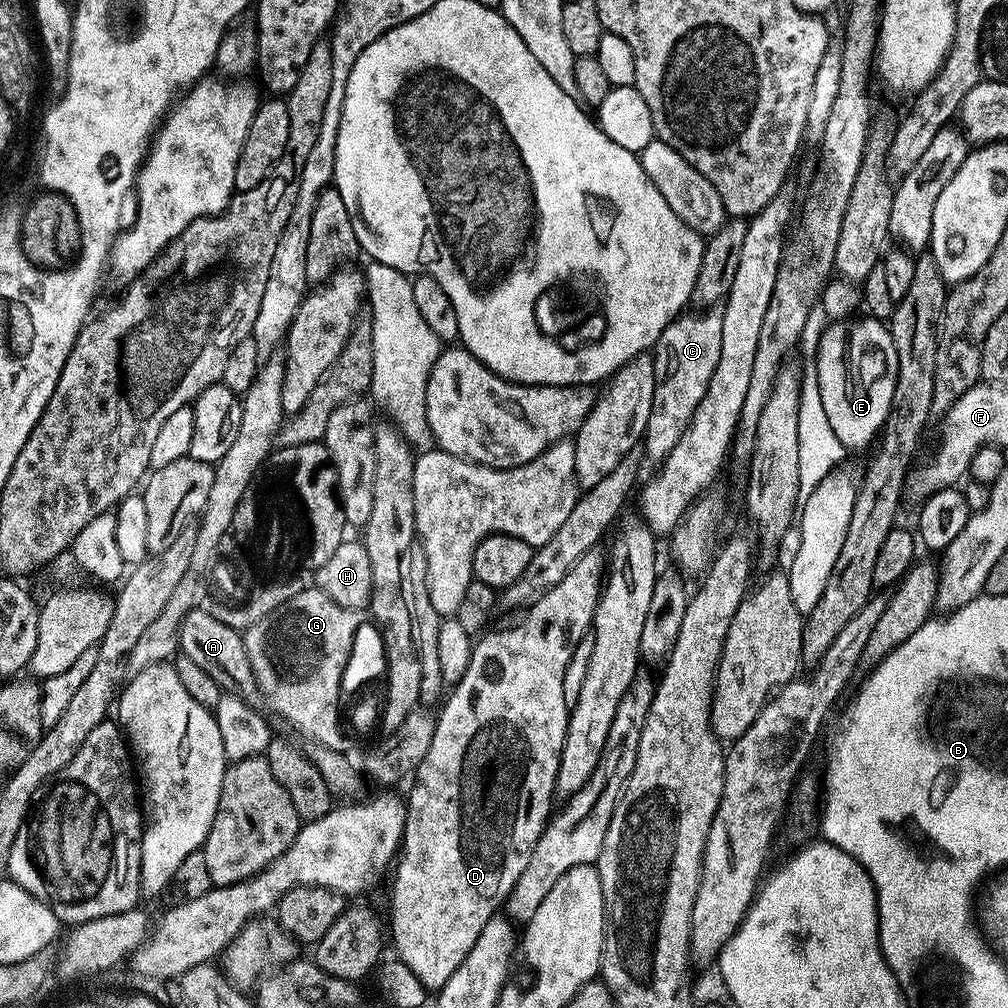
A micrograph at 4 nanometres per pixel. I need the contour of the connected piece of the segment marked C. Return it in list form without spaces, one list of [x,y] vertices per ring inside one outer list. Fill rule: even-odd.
[[[713,306],[695,313],[697,316],[681,314],[671,320],[656,339],[654,349],[654,407],[650,410],[650,422],[644,431],[642,452],[655,462],[662,462],[678,446],[678,438],[686,430],[694,410],[698,410],[698,402],[702,402],[702,394],[706,394],[706,386],[710,386],[710,378],[714,378],[714,369],[718,367],[718,354],[722,354],[722,311]]]

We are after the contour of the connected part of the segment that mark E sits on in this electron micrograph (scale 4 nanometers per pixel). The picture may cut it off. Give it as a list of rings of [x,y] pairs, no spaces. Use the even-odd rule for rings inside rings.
[[[862,318],[829,323],[820,336],[814,361],[826,418],[830,418],[830,426],[846,450],[864,448],[880,436],[892,408],[897,378],[897,350],[891,329],[883,321]]]

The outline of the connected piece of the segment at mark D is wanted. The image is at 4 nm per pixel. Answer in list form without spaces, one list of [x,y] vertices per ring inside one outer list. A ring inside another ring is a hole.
[[[599,551],[586,553],[575,566],[558,582],[541,600],[536,601],[523,613],[524,621],[508,628],[505,632],[496,632],[493,636],[484,634],[472,645],[470,666],[466,666],[466,674],[454,685],[451,685],[446,699],[436,716],[434,742],[430,742],[430,750],[426,758],[422,758],[420,767],[414,773],[411,781],[412,789],[406,792],[408,813],[404,823],[404,839],[402,851],[394,864],[396,877],[392,880],[392,928],[390,924],[390,940],[396,943],[395,955],[402,963],[414,972],[414,977],[427,990],[438,990],[450,982],[450,974],[462,966],[462,962],[474,950],[474,942],[478,942],[478,934],[482,934],[482,926],[497,915],[496,908],[507,901],[508,895],[514,890],[514,882],[526,870],[526,862],[530,862],[530,854],[534,854],[536,843],[550,817],[553,815],[552,800],[556,796],[556,775],[558,762],[562,754],[562,746],[568,729],[568,713],[570,705],[562,694],[562,678],[566,674],[566,666],[574,654],[574,646],[583,636],[589,635],[592,619],[596,613],[598,599],[598,581],[602,576],[602,556]]]

